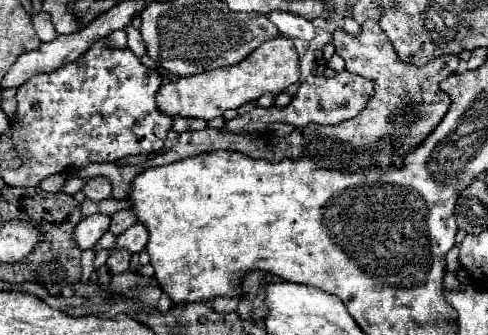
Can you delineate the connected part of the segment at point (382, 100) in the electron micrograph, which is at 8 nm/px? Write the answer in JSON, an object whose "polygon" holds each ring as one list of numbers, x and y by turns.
{"polygon":[[367,21,361,27,359,37,347,35,343,29,337,29,333,33,333,45,335,53,343,57,347,71,357,73,373,81,373,95,367,103,367,107,353,119,341,121,339,125,317,125,309,123,305,127,295,129,289,135,277,137,277,135,263,135,263,137,249,137,249,135,233,135,233,133,221,133,219,129,203,129,203,131,185,131,179,135,179,141,169,149,163,151,161,155,141,163,141,165,127,165,127,167,117,167,115,163,103,163,103,165,89,165,87,169,73,171,67,177,91,177,91,175,105,175,113,183,113,199,125,199,125,193,129,193,129,185,133,183,133,177,137,173,143,173,147,167,157,167,157,165,167,165,173,161,181,161,185,157,195,157,201,153,213,153,213,151,237,151,243,153,251,159,267,159,271,163,283,161,283,159,303,159,309,157,313,159,319,167,327,169,367,169,373,165,393,165,395,159,407,155,413,151,445,117,451,99,447,93,439,89,439,83,453,75,459,57,457,55,445,55,439,57,437,61,431,61,427,67,413,67,409,63,403,63,383,29,379,27,377,21]]}

